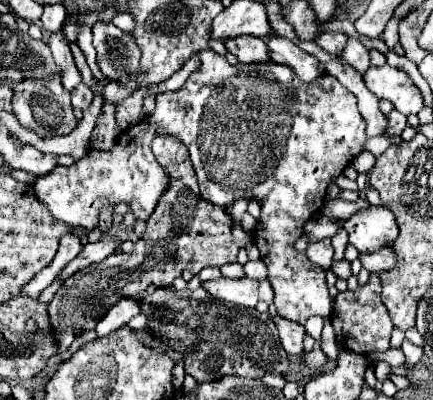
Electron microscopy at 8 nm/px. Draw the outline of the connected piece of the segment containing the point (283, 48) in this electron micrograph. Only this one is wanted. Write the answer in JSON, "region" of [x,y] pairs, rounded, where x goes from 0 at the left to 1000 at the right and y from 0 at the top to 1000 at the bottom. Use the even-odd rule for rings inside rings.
{"region":[[[617,88],[617,93],[607,93],[607,103],[617,108],[617,118],[626,128],[630,158],[649,158],[649,163],[672,168],[681,178],[681,188],[691,188],[691,198],[700,198],[700,208],[718,208],[741,188],[737,153],[723,138],[691,123],[663,93]]]}

